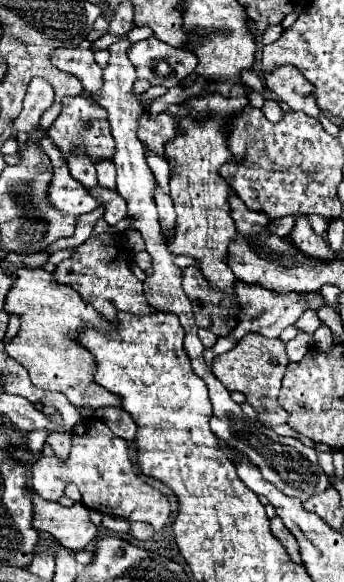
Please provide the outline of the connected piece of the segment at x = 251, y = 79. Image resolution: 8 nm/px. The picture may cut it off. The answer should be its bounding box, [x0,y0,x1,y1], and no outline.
[242,70,266,93]

